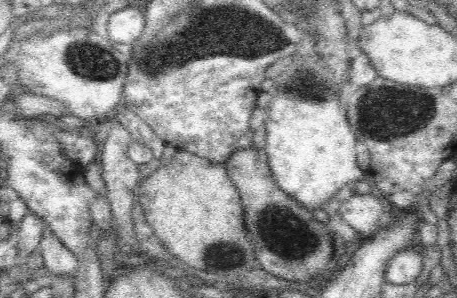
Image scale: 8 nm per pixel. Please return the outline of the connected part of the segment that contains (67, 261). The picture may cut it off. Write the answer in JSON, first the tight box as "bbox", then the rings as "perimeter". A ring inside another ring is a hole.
{"bbox":[40,226,78,276],"perimeter":[[[47,226],[42,230],[40,254],[48,274],[69,273],[73,276],[78,267],[78,258],[59,240],[59,237]]]}

